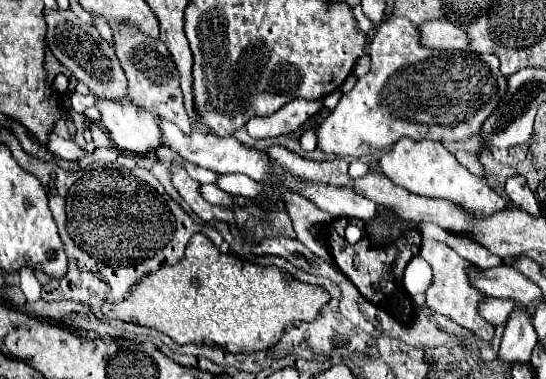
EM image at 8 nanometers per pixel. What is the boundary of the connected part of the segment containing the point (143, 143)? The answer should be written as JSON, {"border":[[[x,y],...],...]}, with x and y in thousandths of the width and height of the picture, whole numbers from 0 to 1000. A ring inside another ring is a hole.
{"border":[[[178,264],[178,285],[189,306],[185,327],[200,343],[200,359],[218,396],[269,412],[288,401],[288,391],[306,385],[280,306],[273,296],[258,296],[236,264],[229,274]]]}

